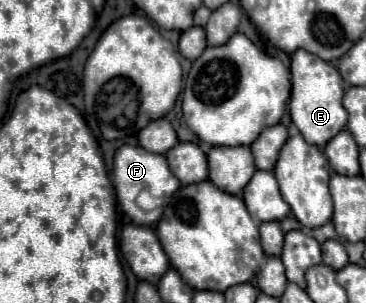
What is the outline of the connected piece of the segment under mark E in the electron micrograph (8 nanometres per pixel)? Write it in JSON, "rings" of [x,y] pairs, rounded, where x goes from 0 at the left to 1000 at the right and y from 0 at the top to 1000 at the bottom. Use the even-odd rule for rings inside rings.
{"rings":[[[811,162],[795,182],[795,320],[790,320],[790,380],[795,399],[806,406],[806,419],[817,426],[817,439],[833,452],[833,465],[844,465],[850,479],[888,479],[904,452],[915,452],[948,406],[948,373],[943,353],[932,347],[937,327],[937,261],[921,241],[921,221],[872,195],[866,182],[850,182],[833,162]]]}

